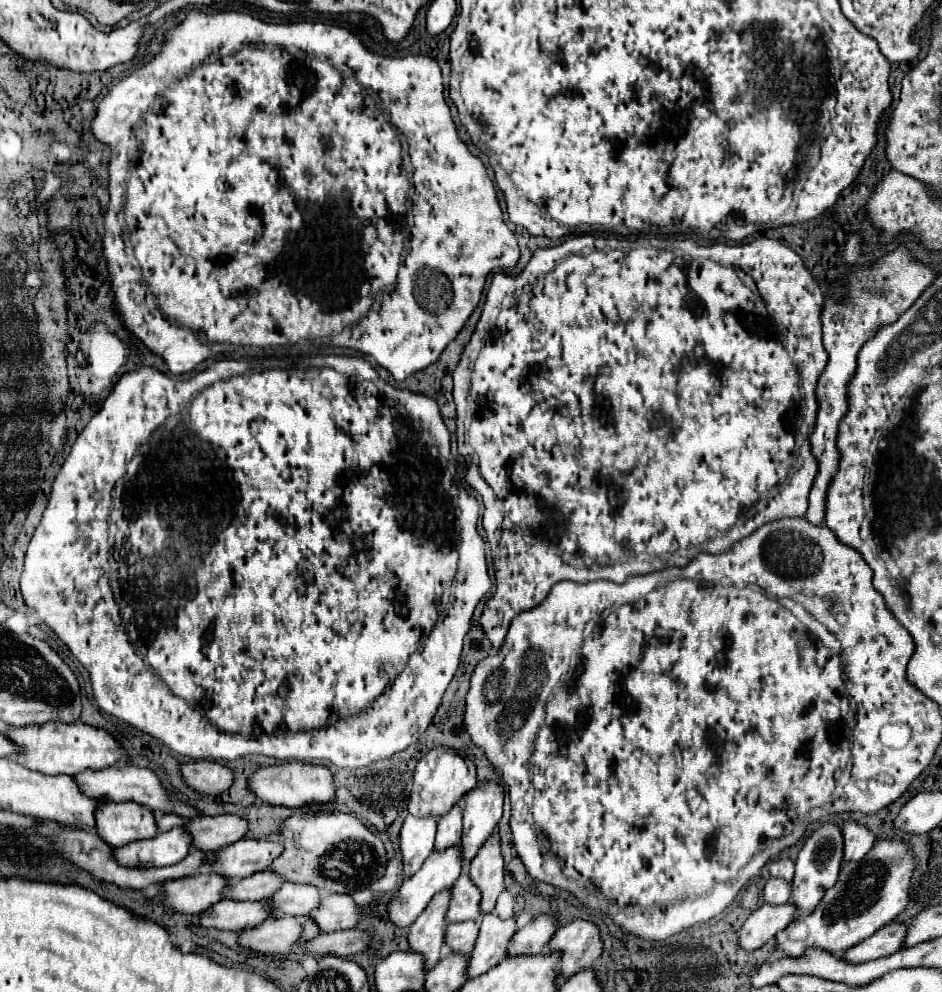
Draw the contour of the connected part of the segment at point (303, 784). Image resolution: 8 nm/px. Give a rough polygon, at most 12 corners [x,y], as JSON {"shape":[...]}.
{"shape":[[325,765],[263,767],[249,783],[271,805],[333,803]]}

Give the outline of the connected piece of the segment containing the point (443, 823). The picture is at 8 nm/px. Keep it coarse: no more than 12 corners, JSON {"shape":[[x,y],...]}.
{"shape":[[463,807],[439,819],[435,849],[459,843]]}

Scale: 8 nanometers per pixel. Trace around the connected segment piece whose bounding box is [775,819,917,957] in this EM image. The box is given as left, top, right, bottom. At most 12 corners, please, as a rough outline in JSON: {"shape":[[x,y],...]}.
{"shape":[[845,821],[837,883],[777,951],[843,953],[907,909],[909,843]]}

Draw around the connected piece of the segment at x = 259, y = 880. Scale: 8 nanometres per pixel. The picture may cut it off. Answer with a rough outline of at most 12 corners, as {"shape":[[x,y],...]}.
{"shape":[[267,869],[233,881],[225,897],[235,901],[271,899],[283,877]]}

